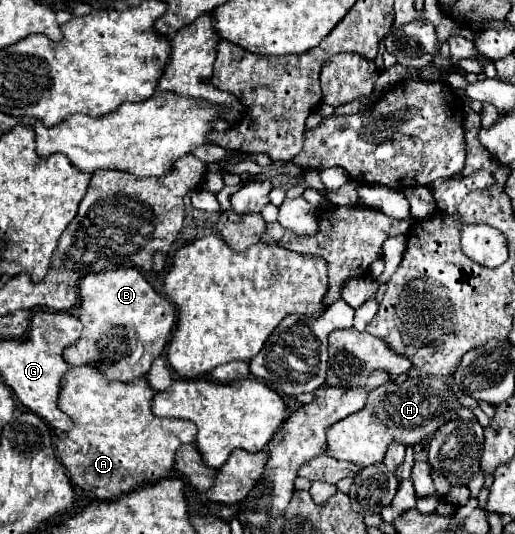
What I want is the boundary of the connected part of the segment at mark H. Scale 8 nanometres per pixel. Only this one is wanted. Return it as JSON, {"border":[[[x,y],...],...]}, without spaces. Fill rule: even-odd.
{"border":[[[418,375],[414,379],[406,379],[400,385],[392,379],[386,385],[374,389],[374,393],[370,393],[370,401],[362,411],[326,429],[324,453],[338,461],[350,461],[360,467],[382,463],[386,445],[390,445],[390,441],[398,441],[402,445],[420,443],[422,439],[426,439],[426,435],[432,435],[446,421],[454,419],[456,407],[458,407],[456,395],[452,393],[452,389],[444,379]]]}

